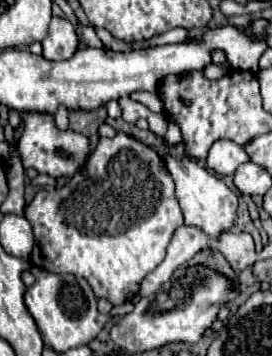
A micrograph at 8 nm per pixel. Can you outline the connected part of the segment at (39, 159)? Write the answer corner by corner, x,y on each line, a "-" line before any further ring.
19,113
19,117
23,121
23,131
17,141
17,149
25,167
33,167
37,169
37,173
47,173
49,177
73,175
83,167
89,155
87,137
83,137
81,133
73,133
71,129
61,131
55,125
51,113

